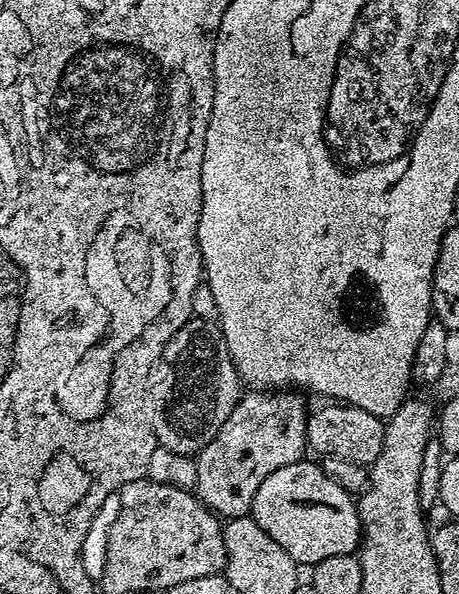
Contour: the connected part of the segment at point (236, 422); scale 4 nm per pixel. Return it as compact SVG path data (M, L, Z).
M245 392L235 404L231 416L219 428L215 440L202 448L201 453L196 455L197 484L195 493L201 503L208 510L222 519L243 518L252 511L255 492L271 472L279 472L287 464L295 464L302 461L307 454L307 443L305 440L306 419L292 418L289 415L289 402L285 398L277 399L273 392Z

